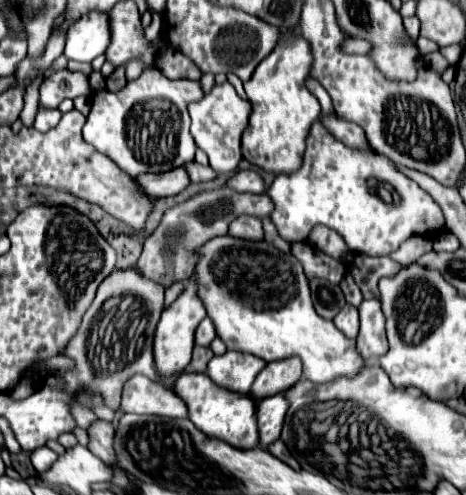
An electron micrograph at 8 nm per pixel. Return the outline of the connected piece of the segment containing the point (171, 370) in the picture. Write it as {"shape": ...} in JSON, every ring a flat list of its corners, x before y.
{"shape":[[190,280,186,290,178,296,178,300,162,312,162,318,158,324,160,328,156,328,156,334,154,334,154,368,162,378,174,376,188,366,192,358,192,348,194,348,194,332,204,316,206,316,206,310,196,296,196,282]]}

